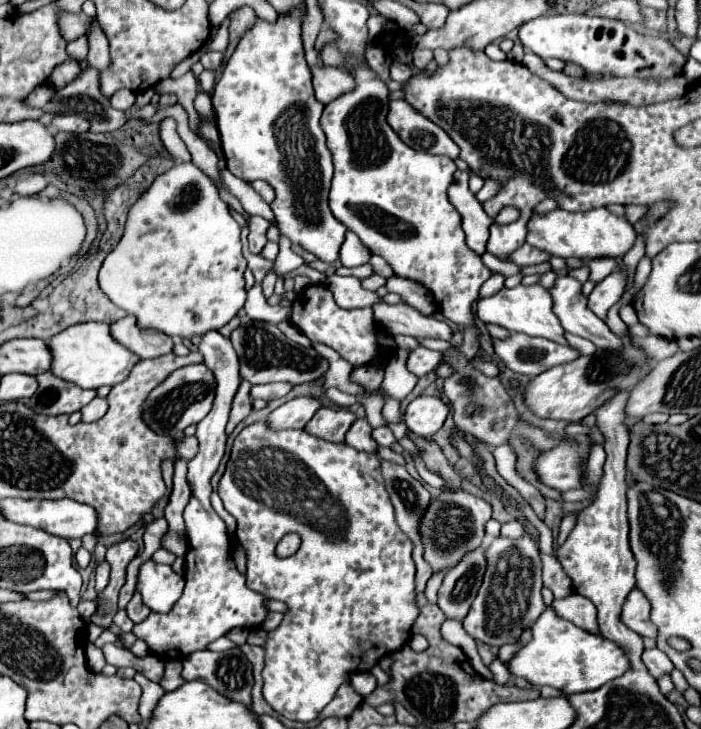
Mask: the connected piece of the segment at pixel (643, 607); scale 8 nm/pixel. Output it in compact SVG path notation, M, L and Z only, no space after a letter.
M635 588L631 592L631 596L627 598L627 602L623 606L621 620L629 628L633 628L637 634L657 638L657 628L651 622L651 604L649 604L649 600L643 596L643 592L639 588Z

